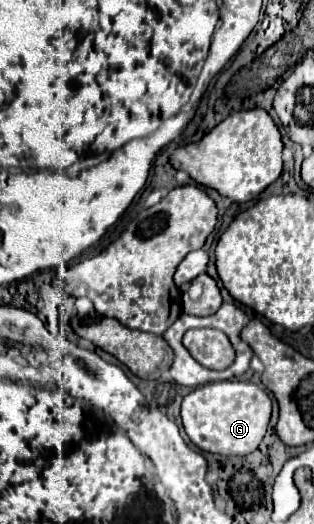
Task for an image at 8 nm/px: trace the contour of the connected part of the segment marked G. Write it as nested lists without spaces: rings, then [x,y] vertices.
[[[211,382],[195,388],[183,398],[181,418],[187,436],[201,450],[221,456],[243,456],[253,452],[267,432],[271,398],[263,387],[255,386],[253,382]]]

